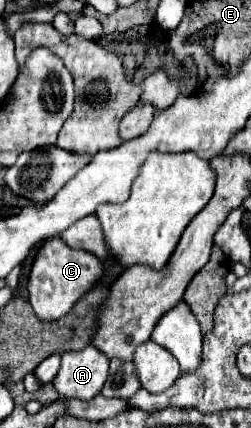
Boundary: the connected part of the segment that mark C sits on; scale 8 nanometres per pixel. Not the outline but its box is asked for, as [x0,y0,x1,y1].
[27,238,103,322]

